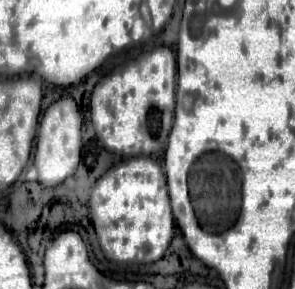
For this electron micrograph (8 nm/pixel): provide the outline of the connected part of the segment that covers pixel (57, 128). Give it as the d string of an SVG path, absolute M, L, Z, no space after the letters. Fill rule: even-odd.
M63 96L55 100L41 118L39 134L37 134L37 154L35 154L35 166L39 170L39 182L45 186L55 186L63 182L65 178L73 176L79 160L81 160L81 108L71 96Z

